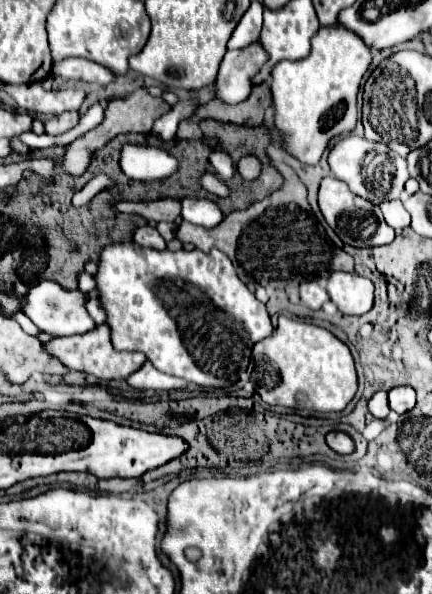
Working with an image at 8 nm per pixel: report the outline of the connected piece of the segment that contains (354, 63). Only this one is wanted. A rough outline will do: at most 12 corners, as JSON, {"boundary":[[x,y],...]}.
{"boundary":[[321,27],[271,73],[283,149],[317,165],[357,123],[371,49]]}

